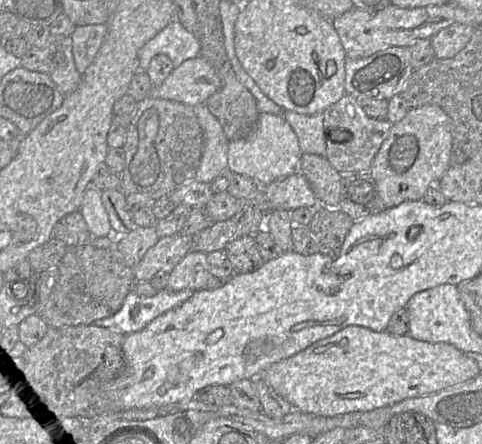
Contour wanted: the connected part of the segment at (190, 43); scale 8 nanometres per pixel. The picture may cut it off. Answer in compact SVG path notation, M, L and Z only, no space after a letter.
M173 20L139 50L139 71L146 72L152 58L159 54L167 55L177 68L185 60L199 56L200 52L199 39Z

